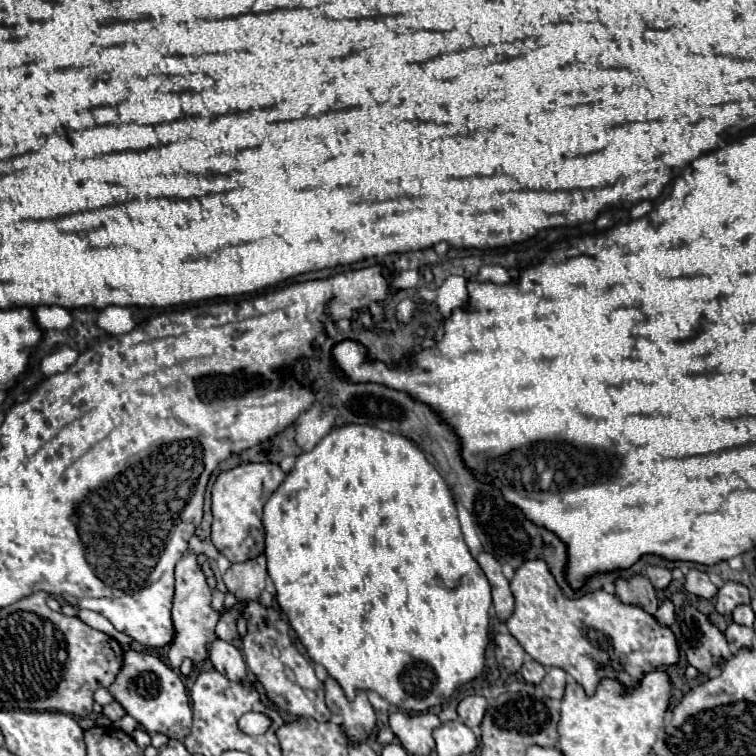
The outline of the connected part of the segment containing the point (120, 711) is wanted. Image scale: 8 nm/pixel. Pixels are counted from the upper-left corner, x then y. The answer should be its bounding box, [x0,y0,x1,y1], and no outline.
[102,702,124,722]

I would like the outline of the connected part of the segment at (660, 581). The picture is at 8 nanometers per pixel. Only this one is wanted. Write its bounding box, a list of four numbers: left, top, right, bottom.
[646,564,672,590]

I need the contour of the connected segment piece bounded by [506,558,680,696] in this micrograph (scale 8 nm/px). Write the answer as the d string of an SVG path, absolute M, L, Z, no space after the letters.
M542 558L524 562L516 570L510 586L516 598L514 612L506 620L510 634L536 662L566 670L584 686L588 696L596 692L604 676L616 676L622 684L632 686L644 672L670 666L680 658L672 630L662 626L642 606L624 604L616 594L604 590L566 598Z

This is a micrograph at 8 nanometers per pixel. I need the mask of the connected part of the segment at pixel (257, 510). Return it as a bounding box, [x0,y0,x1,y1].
[212,462,286,562]

